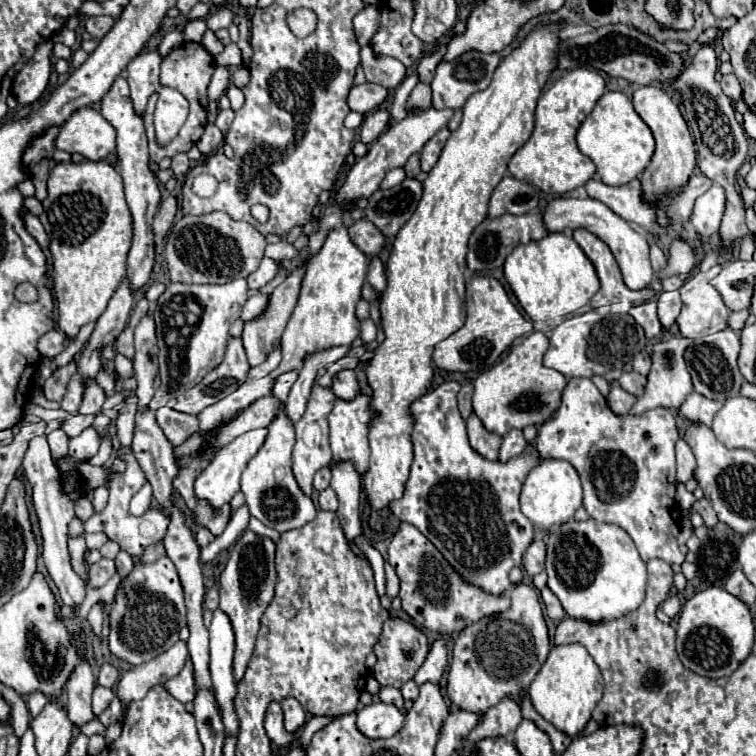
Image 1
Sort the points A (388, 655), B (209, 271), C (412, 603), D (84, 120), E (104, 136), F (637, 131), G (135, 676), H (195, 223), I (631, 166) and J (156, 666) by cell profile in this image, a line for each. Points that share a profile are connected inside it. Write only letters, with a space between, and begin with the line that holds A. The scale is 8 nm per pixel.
A
B H
C
D E
F I
G J

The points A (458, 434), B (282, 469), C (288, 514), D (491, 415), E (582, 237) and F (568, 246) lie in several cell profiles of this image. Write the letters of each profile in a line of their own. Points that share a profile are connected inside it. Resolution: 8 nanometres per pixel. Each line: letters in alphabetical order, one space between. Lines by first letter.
A
B C
D
E
F

